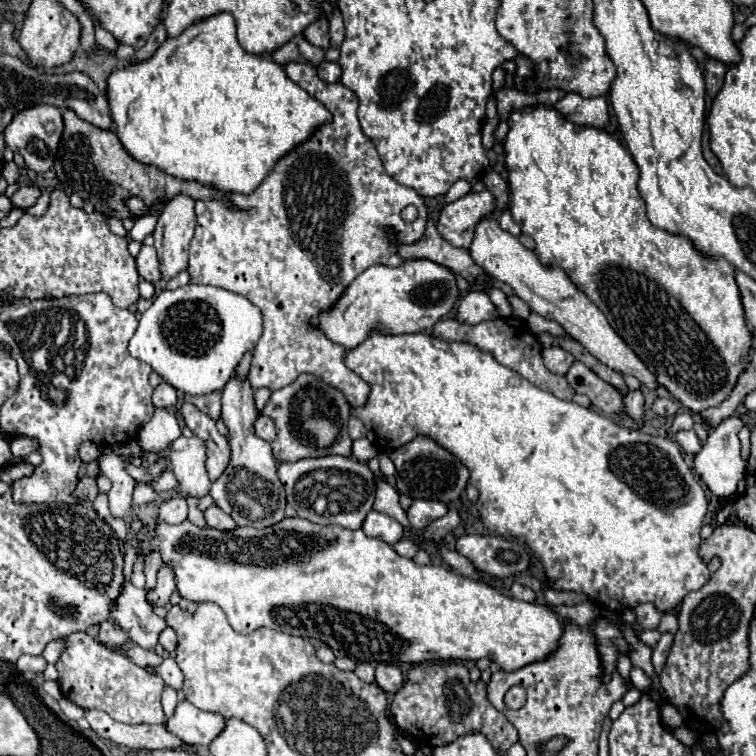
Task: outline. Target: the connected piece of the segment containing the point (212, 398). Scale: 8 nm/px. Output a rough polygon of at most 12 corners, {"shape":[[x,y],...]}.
{"shape":[[220,391],[208,395],[186,395],[212,419],[220,417]]}

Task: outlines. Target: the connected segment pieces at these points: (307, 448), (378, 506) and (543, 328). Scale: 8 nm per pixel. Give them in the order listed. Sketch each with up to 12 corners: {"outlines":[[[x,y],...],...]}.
{"outlines":[[[302,373],[272,393],[278,463],[352,455],[350,403]],[[378,479],[374,509],[388,513],[410,531],[406,511],[398,503],[398,493]],[[538,313],[526,319],[534,335],[564,335],[556,321],[548,321]]]}

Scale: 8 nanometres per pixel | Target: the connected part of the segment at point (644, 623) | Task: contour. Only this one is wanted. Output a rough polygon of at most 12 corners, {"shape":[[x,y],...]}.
{"shape":[[652,603],[634,608],[634,629],[656,629],[662,617]]}

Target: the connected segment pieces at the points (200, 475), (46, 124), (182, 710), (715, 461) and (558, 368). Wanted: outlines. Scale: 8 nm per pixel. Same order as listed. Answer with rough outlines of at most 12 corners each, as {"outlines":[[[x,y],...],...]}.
{"outlines":[[[200,437],[170,445],[176,493],[204,497],[211,489]],[[54,105],[16,113],[6,145],[44,173],[52,167],[62,115]],[[180,701],[166,729],[186,745],[208,745],[224,717]],[[742,421],[710,431],[694,459],[716,497],[732,497],[744,479]],[[550,347],[542,351],[548,371],[566,375],[574,357]]]}

